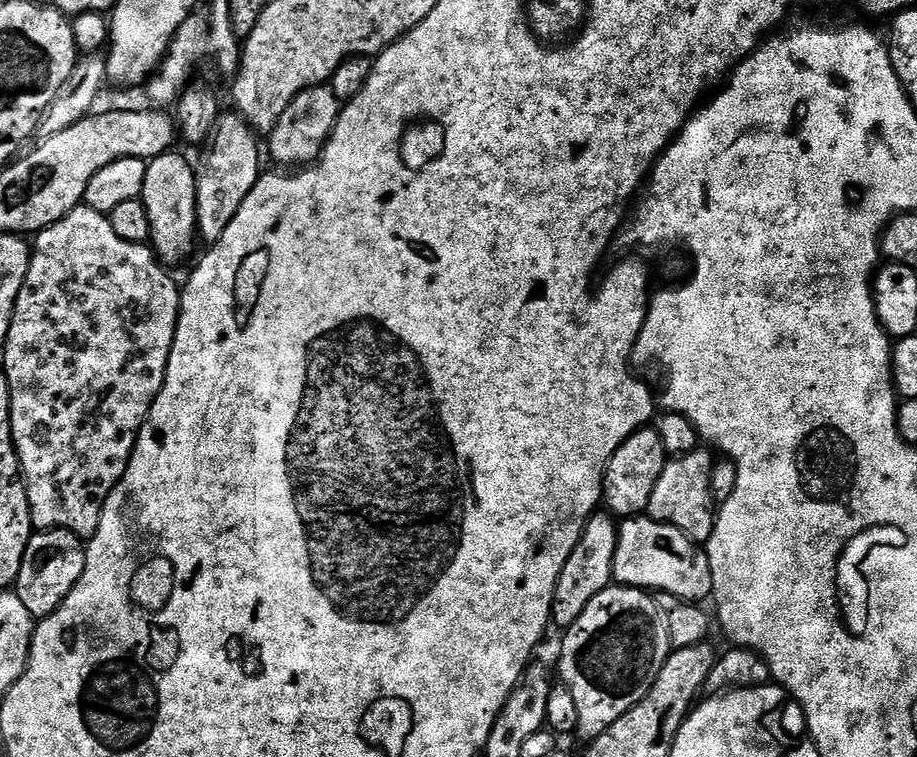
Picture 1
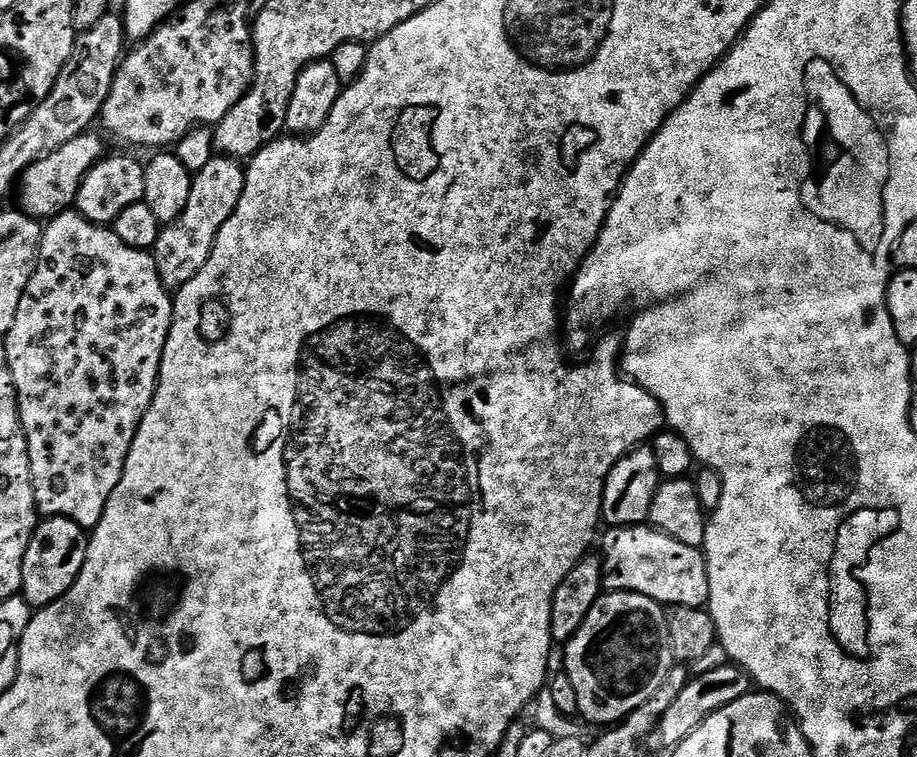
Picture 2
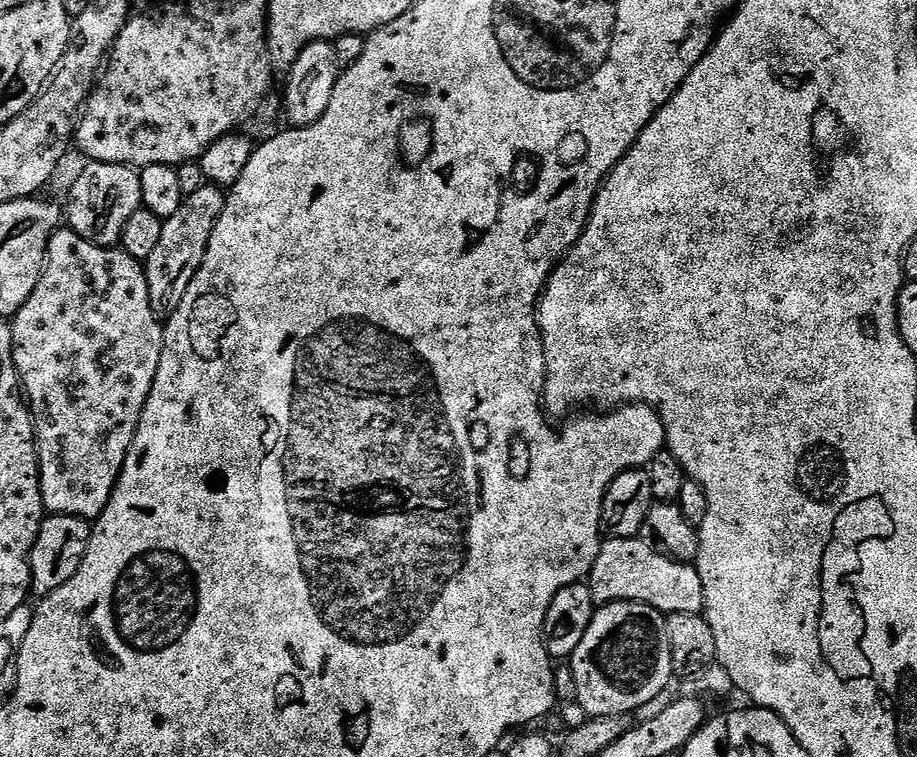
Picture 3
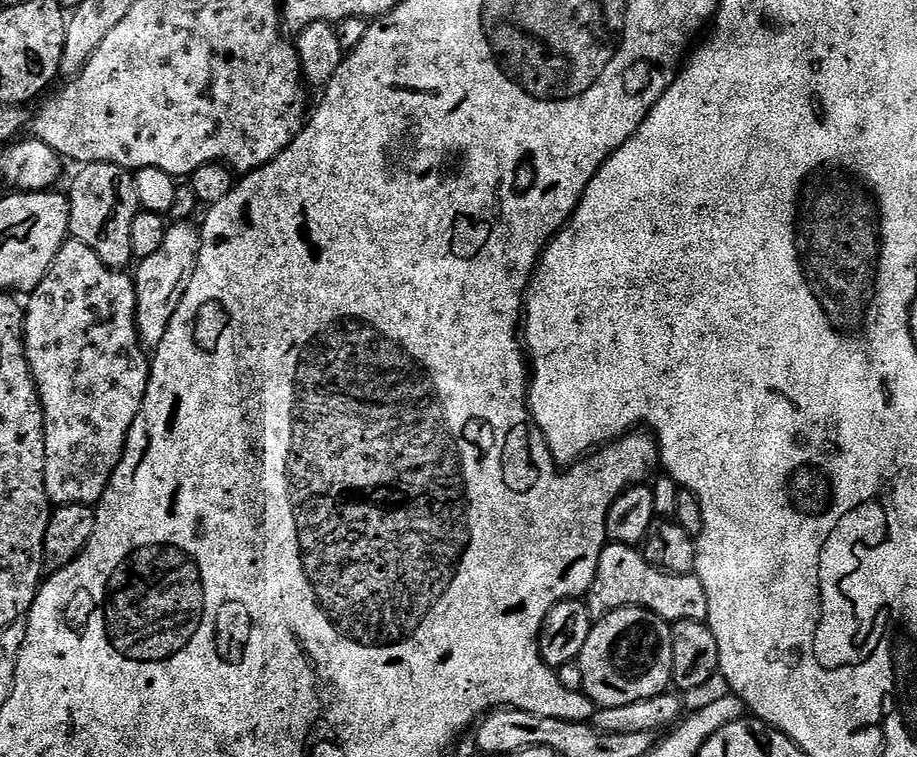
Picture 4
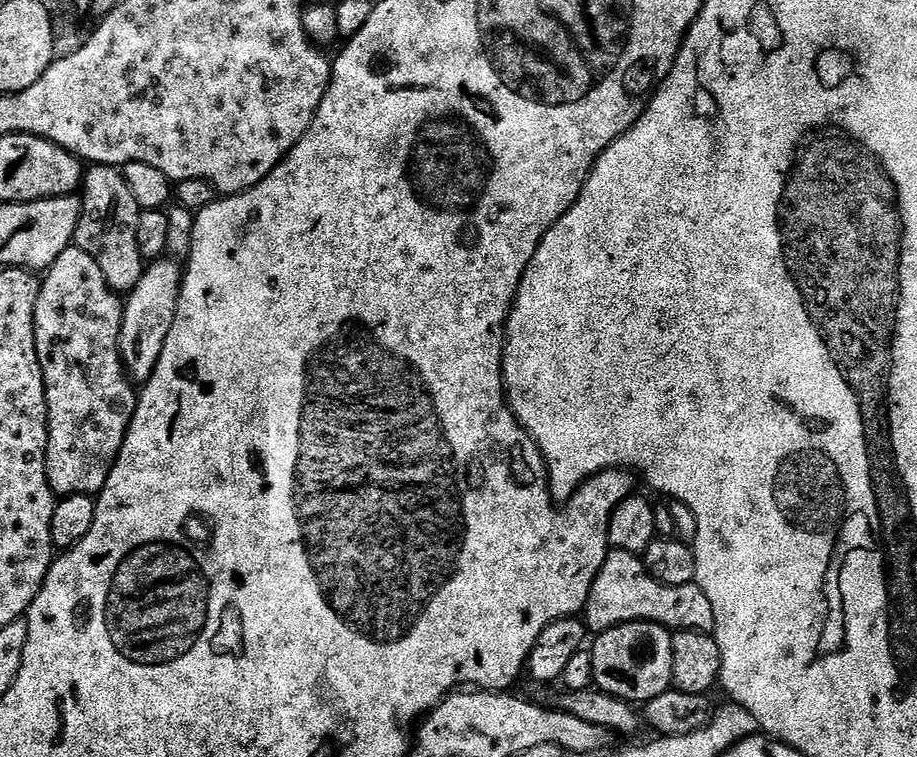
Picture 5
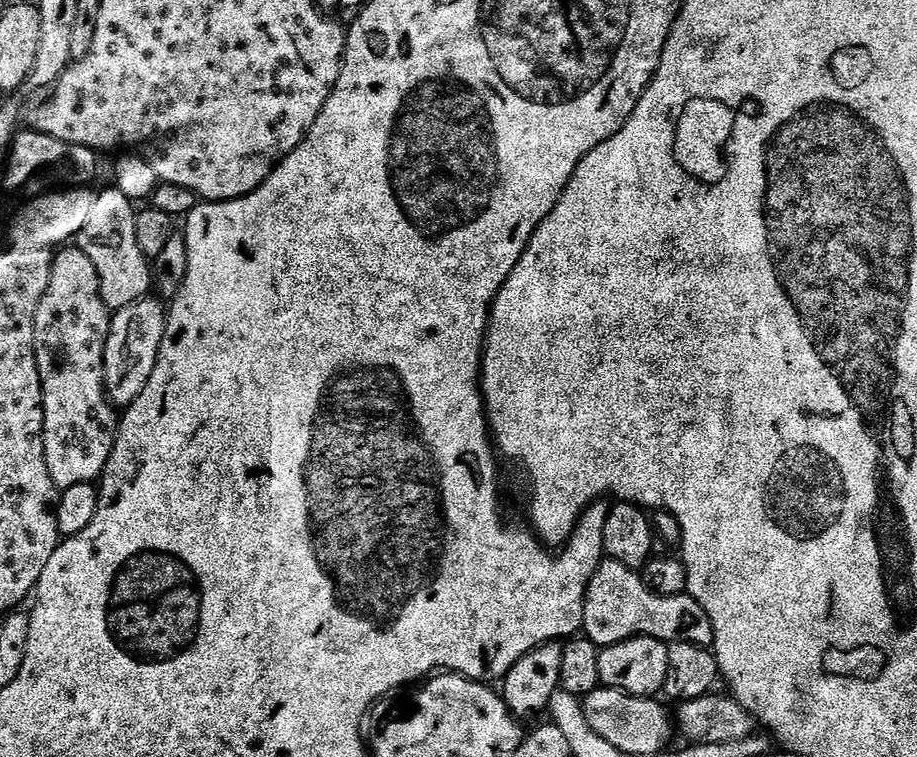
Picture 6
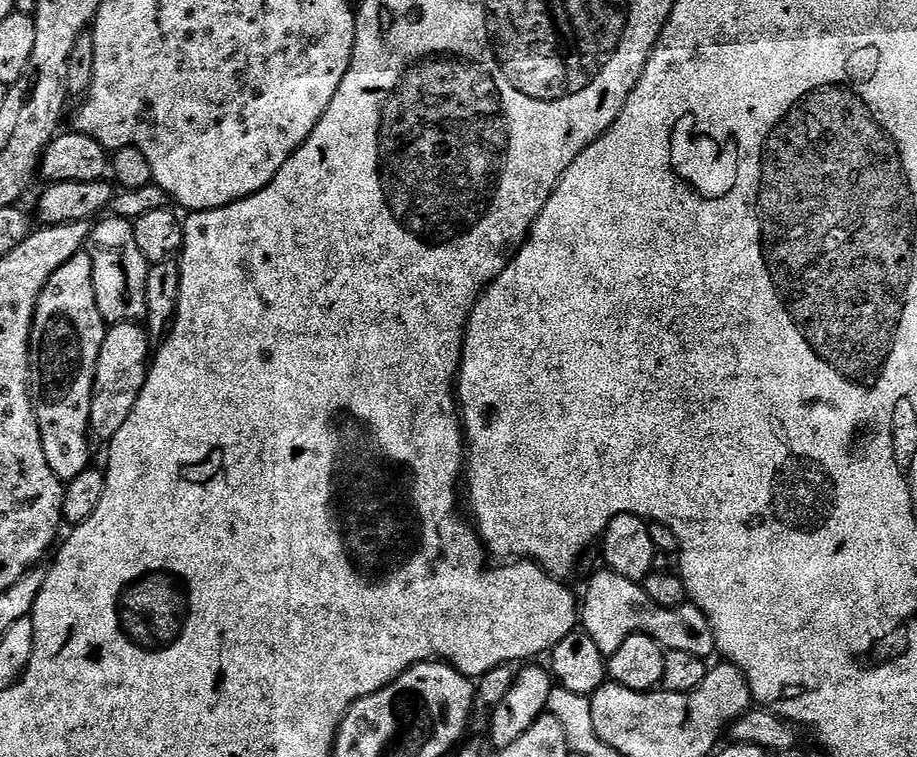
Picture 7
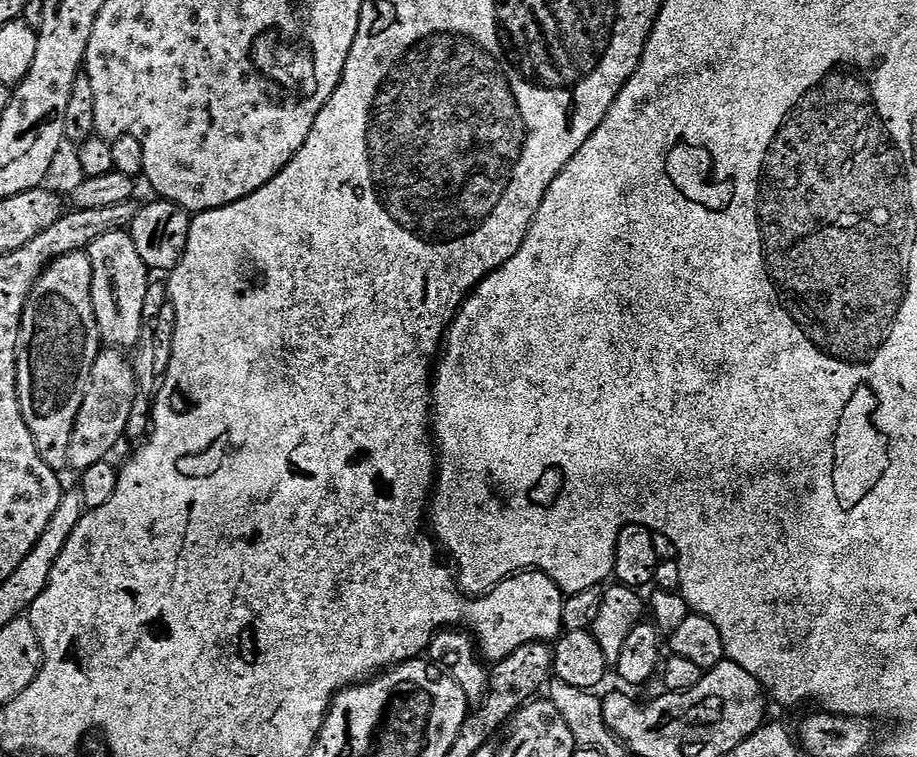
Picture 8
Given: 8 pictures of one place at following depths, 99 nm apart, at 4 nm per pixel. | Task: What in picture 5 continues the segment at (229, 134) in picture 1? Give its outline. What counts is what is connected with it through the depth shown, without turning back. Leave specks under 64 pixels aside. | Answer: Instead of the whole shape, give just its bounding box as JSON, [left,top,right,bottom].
[120,258,184,386]

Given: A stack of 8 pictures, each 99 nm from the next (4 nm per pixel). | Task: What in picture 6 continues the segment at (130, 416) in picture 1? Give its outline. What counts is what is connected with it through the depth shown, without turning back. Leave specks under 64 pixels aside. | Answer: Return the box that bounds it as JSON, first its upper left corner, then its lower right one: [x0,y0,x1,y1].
[36,246,118,490]

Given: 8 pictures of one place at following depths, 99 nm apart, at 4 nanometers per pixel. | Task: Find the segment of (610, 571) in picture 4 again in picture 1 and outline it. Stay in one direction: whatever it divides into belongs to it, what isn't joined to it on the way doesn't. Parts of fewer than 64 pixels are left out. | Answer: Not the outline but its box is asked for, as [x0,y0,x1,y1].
[612,515,712,601]

